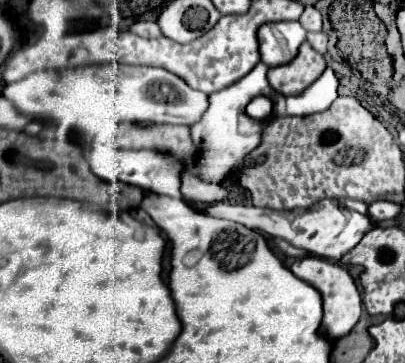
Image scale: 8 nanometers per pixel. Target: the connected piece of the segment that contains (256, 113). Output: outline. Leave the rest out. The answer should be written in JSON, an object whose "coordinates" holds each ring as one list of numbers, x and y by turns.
{"coordinates":[[256,97,256,99,252,99,250,101,250,105,248,105,248,113,250,113,250,117,252,119,258,119,258,121,264,121,266,117,270,117,272,115,272,107,274,107,274,103,272,103,272,99,268,99,268,97]]}

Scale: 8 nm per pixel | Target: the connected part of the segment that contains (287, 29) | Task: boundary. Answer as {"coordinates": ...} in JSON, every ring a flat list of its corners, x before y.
{"coordinates":[[298,21,264,23,256,35,260,57,268,67,290,63,296,57,298,47,306,41,306,31]]}

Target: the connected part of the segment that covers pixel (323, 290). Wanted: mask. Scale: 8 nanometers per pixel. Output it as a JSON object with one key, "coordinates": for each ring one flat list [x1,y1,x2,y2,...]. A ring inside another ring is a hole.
{"coordinates":[[320,257,298,259,292,265,292,273,296,277,304,279,306,283,310,283,322,295,322,307,324,307,322,329,324,329,326,337,330,341,336,341,336,339,348,335,352,331,352,327,358,323,360,313,362,313,362,299,360,299,360,293,356,289,356,283,354,283,352,275,340,263,334,263,334,261,328,261,328,259,320,259]]}

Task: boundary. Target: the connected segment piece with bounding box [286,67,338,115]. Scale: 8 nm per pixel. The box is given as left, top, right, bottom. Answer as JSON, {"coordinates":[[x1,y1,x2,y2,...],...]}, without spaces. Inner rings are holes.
{"coordinates":[[328,67,320,79,316,79,302,95,286,97,286,113,288,115,312,115,326,111,334,99,338,97,338,77]]}

